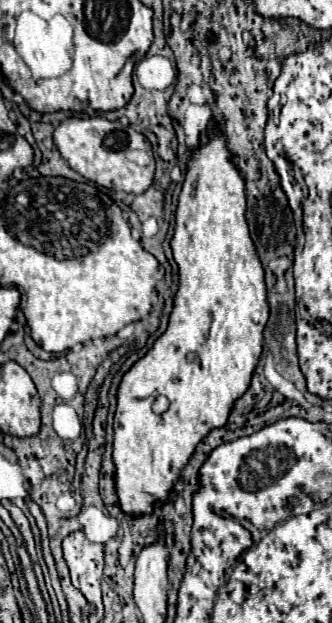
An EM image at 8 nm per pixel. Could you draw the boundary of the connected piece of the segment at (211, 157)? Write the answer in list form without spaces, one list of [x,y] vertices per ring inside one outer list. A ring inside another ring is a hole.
[[[218,128],[208,134],[208,144],[200,146],[188,160],[186,180],[182,184],[176,228],[170,242],[174,260],[180,268],[180,286],[174,296],[174,310],[166,332],[154,346],[124,374],[114,412],[114,450],[112,462],[116,468],[116,496],[126,516],[146,516],[170,502],[170,492],[180,484],[180,474],[190,462],[196,446],[212,430],[222,428],[234,408],[234,402],[248,390],[254,368],[262,354],[262,330],[268,320],[268,302],[264,286],[264,270],[250,240],[244,218],[246,196],[244,180],[232,164],[232,154]],[[164,394],[170,400],[170,410],[156,414],[152,404],[156,396]]]

